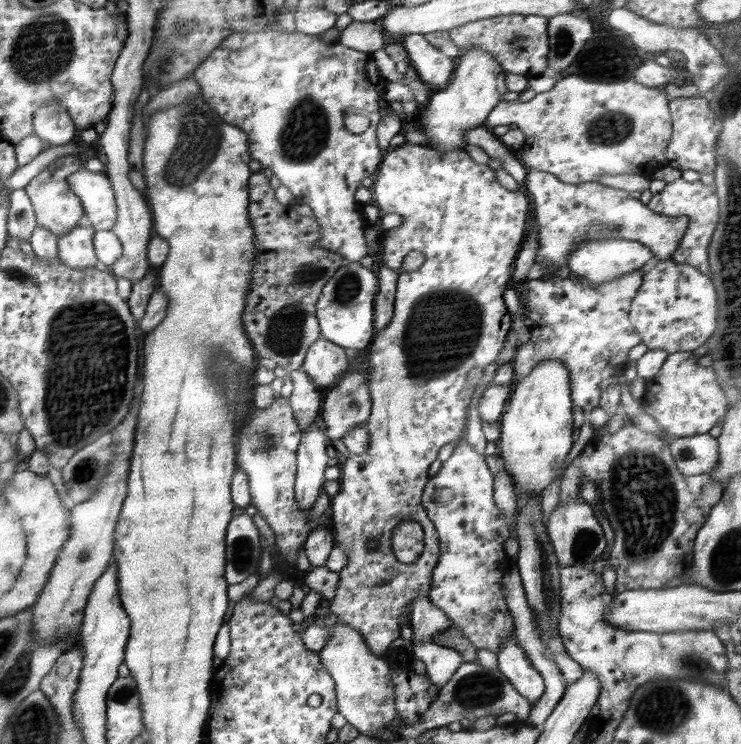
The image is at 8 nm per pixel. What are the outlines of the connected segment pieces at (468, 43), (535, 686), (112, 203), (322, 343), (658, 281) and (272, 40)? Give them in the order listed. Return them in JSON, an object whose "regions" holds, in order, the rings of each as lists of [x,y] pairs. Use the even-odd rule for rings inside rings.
{"regions":[[[[508,14],[498,15],[494,18],[480,18],[470,21],[466,24],[454,27],[450,32],[450,40],[458,46],[461,54],[466,54],[468,50],[484,50],[488,52],[496,62],[503,66],[504,70],[508,73],[524,75],[526,78],[531,79],[544,72],[548,66],[548,51],[549,40],[547,35],[548,17],[542,15],[522,15],[522,14]]],[[[516,636],[506,638],[497,652],[497,667],[526,700],[532,704],[545,694],[543,675],[532,666]]],[[[79,170],[71,174],[69,181],[71,190],[83,199],[86,215],[95,231],[107,231],[115,226],[118,217],[115,189],[104,172]]],[[[320,336],[310,346],[301,369],[310,376],[318,388],[328,387],[349,368],[344,350],[334,341],[330,342]]],[[[674,260],[653,262],[632,302],[630,318],[648,349],[662,348],[669,354],[694,351],[718,326],[718,296],[710,278],[698,267]]],[[[268,27],[262,31],[240,31],[224,38],[224,40],[212,51],[211,56],[208,56],[208,62],[204,62],[204,66],[200,70],[196,70],[194,78],[200,85],[203,99],[220,115],[220,118],[232,125],[240,127],[246,131],[250,144],[248,144],[248,153],[254,160],[260,162],[262,171],[270,172],[281,180],[281,184],[288,187],[294,195],[295,204],[308,204],[312,208],[313,217],[319,222],[320,240],[316,241],[318,246],[322,246],[330,251],[343,255],[347,262],[358,262],[362,256],[366,255],[366,242],[364,242],[364,232],[362,228],[366,226],[364,220],[364,210],[358,208],[358,202],[354,198],[356,188],[360,186],[360,180],[368,178],[370,174],[374,175],[379,166],[382,164],[382,149],[379,142],[376,142],[376,126],[379,126],[380,120],[380,98],[386,91],[385,76],[382,72],[378,72],[376,66],[376,58],[373,53],[365,53],[364,51],[354,50],[352,47],[342,44],[326,44],[320,40],[319,35],[302,34],[301,32],[287,32],[279,27]],[[358,110],[360,114],[364,114],[370,120],[370,128],[360,134],[352,134],[346,130],[344,126],[344,116]]]]}

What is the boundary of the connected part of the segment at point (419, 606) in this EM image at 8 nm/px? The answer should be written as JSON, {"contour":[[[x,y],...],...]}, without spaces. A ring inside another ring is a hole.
{"contour":[[[420,595],[412,601],[409,626],[413,630],[412,643],[431,640],[434,633],[438,633],[448,626],[453,626],[450,618],[435,604],[432,604],[429,595]]]}

